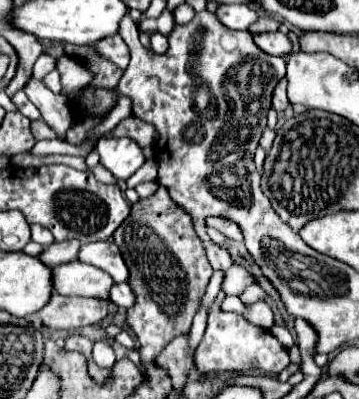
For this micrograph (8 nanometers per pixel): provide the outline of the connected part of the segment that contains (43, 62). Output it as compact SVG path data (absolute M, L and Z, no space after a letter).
M43 53L37 61L35 61L35 67L33 67L33 75L37 81L43 81L43 77L55 69L55 57Z

